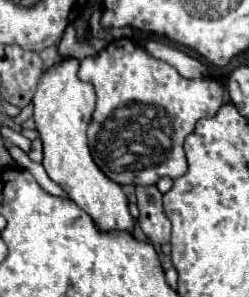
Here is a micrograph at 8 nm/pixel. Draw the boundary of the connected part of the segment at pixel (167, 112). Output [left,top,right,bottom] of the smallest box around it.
[79,37,225,185]

